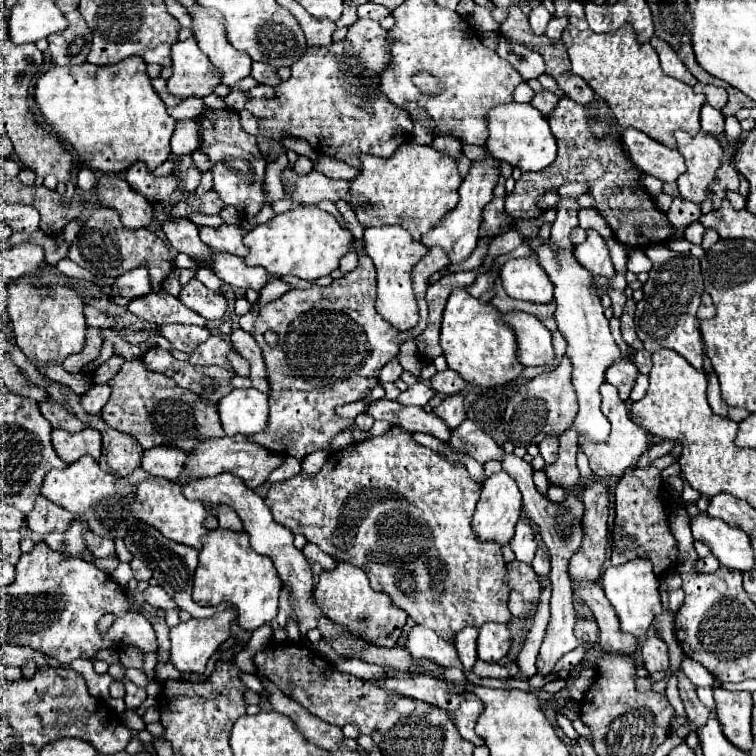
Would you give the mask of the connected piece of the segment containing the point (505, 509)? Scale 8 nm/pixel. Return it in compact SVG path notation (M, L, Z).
M504 470L486 478L482 484L482 496L478 500L478 506L472 518L476 536L480 540L496 540L498 544L506 544L514 536L514 528L516 528L520 514L522 514L522 494L518 490L516 480Z

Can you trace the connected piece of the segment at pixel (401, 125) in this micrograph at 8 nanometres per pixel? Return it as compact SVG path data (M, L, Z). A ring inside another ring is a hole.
M360 18L350 26L342 42L332 42L330 48L308 48L298 62L292 64L292 76L276 88L276 98L272 100L250 100L246 110L262 120L266 136L280 136L280 132L290 132L296 138L304 138L318 154L328 154L344 160L352 168L360 168L360 154L374 154L388 158L400 144L408 142L414 122L410 114L386 100L378 90L378 74L388 64L388 32L380 28L374 20Z

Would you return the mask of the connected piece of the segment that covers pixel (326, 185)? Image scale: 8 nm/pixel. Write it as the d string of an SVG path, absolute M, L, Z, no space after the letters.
M286 168L282 172L282 180L286 180L286 182L292 180L296 184L296 190L294 190L296 196L292 196L292 200L302 206L312 206L324 198L332 200L332 202L336 202L340 198L346 200L346 192L350 188L348 180L332 180L316 170L312 170L306 176L298 176L298 174L294 174L294 170Z

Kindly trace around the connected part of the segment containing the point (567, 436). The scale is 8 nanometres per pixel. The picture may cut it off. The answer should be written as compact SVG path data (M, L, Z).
M566 430L564 434L560 434L558 460L554 464L544 466L550 484L562 486L564 490L578 484L580 474L576 466L576 452L578 452L578 436L574 436L574 430Z

